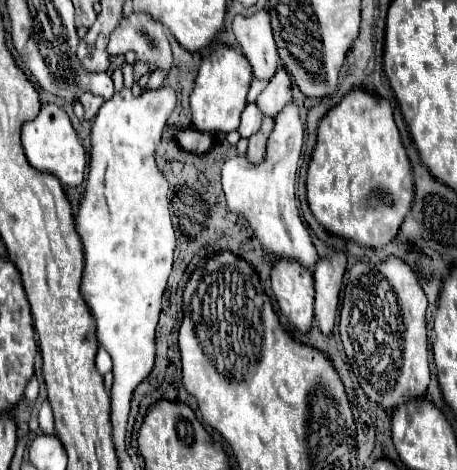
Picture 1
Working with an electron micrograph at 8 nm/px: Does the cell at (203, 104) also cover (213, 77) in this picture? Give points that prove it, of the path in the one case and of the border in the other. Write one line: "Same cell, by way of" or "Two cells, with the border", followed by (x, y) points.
Same cell, by way of (200, 102)

